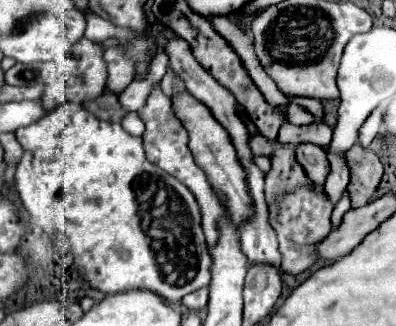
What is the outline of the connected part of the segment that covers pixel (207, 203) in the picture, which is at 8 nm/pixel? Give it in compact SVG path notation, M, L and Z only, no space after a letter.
M154 83L150 95L148 95L148 101L142 109L138 109L138 115L140 119L144 121L146 125L146 133L144 133L144 149L146 149L146 157L150 163L158 165L160 169L164 169L166 173L174 175L176 179L180 179L180 183L184 183L192 195L196 197L198 201L198 207L202 211L202 231L206 235L206 243L208 243L208 249L212 249L216 243L218 243L218 219L224 215L224 207L220 205L220 201L216 199L204 171L194 163L194 157L188 149L188 133L186 129L182 127L182 123L176 119L176 115L172 113L172 105L170 105L170 99L162 93L160 89L160 83Z

